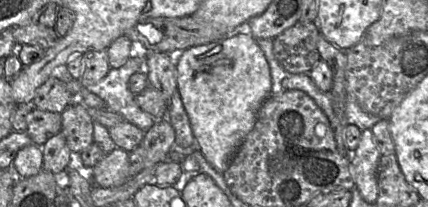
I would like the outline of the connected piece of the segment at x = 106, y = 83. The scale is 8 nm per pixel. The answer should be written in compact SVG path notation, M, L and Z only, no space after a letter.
M130 57L123 66L110 68L103 79L85 88L103 99L108 110L119 113L126 122L146 132L158 119L139 107L128 86L130 77L140 70L141 62L139 57Z

